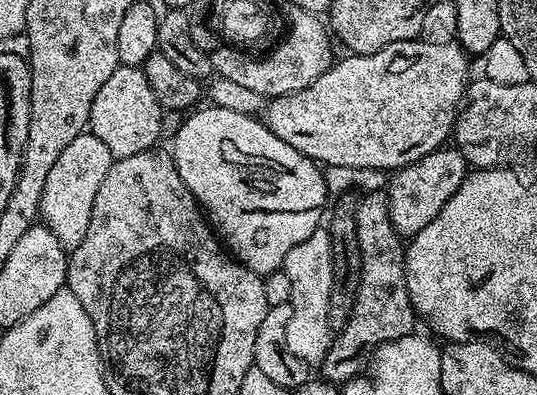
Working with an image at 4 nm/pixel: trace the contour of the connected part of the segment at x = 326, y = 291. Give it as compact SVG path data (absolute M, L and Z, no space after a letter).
M319 226L315 232L308 234L308 238L304 238L304 242L292 246L292 250L288 250L284 258L281 271L286 272L288 279L292 282L292 298L289 303L292 306L292 318L288 318L288 338L286 339L288 350L292 350L292 354L308 366L321 366L328 354L332 339L332 329L328 318L328 298L332 298L334 255L332 254L332 236L329 231Z

